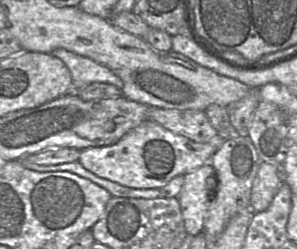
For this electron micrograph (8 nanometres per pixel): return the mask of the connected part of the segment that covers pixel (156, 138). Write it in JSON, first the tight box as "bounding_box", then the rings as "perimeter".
{"bounding_box":[78,119,225,188],"perimeter":[[[147,119],[112,145],[81,150],[78,161],[93,174],[126,187],[162,188],[175,176],[185,175],[209,163],[224,141],[225,139],[216,135],[208,142],[195,142]]]}

